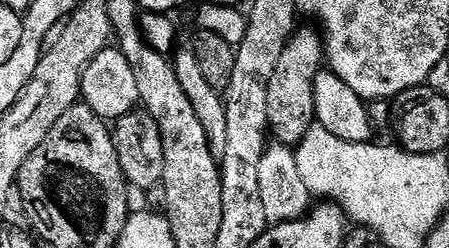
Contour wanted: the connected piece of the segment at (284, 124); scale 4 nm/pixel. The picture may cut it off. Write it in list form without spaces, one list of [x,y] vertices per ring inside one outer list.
[[[295,32],[283,49],[283,56],[270,82],[267,92],[267,116],[271,134],[278,143],[296,144],[308,136],[315,125],[315,80],[326,65],[325,40],[320,33]]]

